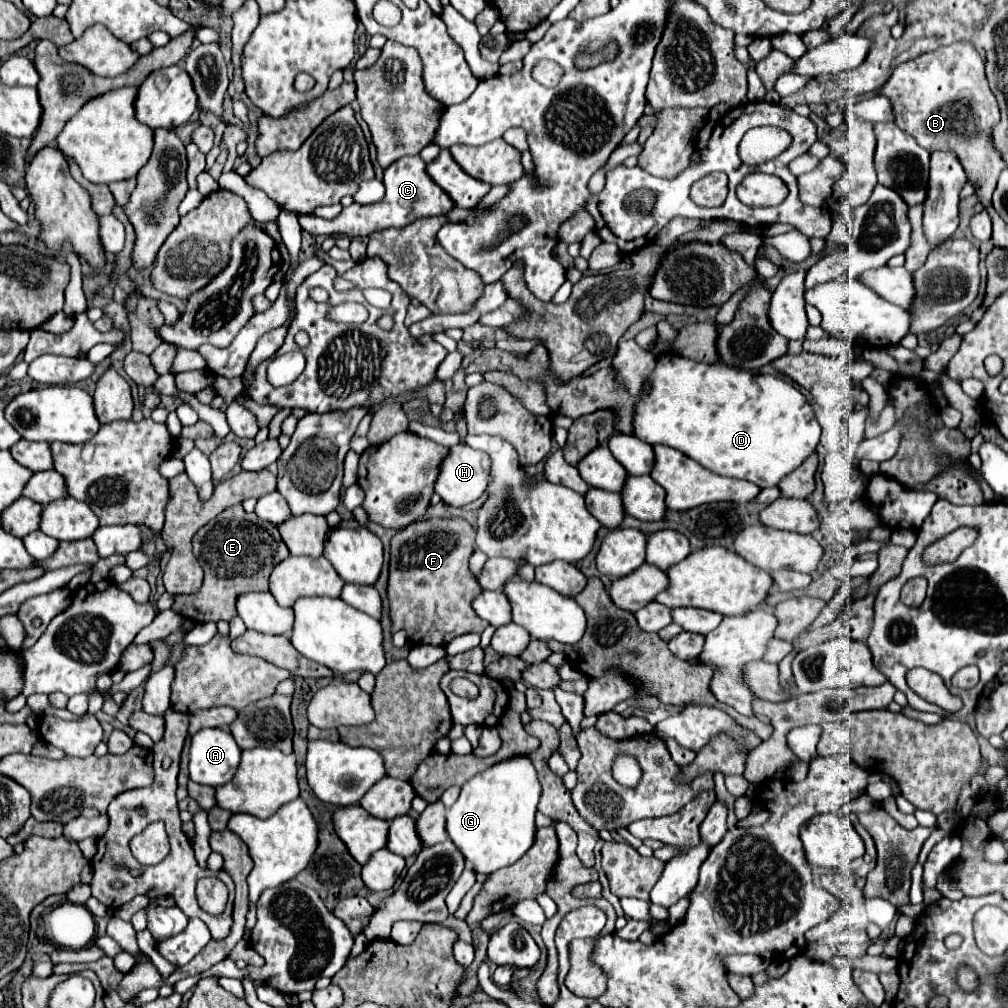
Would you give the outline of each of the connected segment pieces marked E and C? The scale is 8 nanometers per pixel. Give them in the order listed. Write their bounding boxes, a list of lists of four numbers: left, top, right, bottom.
[[172,504,290,624],[298,156,454,236]]

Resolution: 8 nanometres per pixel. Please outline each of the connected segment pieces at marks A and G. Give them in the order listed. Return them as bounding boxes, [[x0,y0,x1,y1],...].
[[188,728,240,786],[446,756,540,874]]

